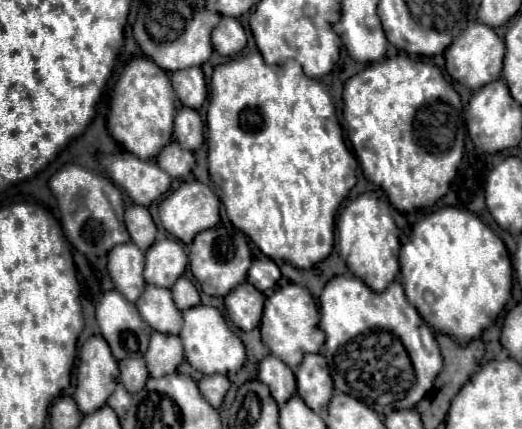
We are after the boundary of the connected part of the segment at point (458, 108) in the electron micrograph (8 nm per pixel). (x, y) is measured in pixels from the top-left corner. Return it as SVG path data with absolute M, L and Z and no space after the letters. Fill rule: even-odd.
M408 55L382 59L350 77L344 85L342 99L346 135L360 161L362 173L384 189L394 209L412 213L416 209L432 207L448 193L463 159L466 127L462 119L462 101L436 65L410 59Z

